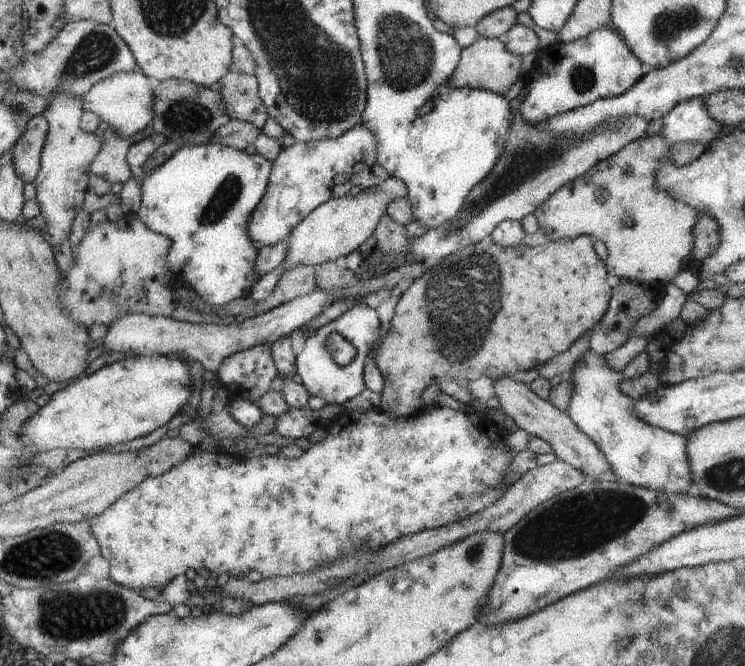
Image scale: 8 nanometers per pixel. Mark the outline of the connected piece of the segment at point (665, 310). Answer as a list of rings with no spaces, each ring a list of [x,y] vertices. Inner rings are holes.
[[[673,283],[664,286],[662,302],[648,316],[640,318],[634,328],[632,336],[652,336],[656,330],[667,328],[680,316],[680,312],[687,300],[687,295]]]

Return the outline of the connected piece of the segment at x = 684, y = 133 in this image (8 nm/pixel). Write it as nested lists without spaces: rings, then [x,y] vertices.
[[[698,97],[678,102],[663,116],[659,134],[662,134],[662,138],[670,145],[690,142],[702,144],[708,149],[712,140],[721,136],[721,127],[722,124],[708,114],[702,97]]]

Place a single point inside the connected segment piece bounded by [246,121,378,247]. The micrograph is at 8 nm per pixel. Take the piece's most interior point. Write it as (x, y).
(301, 179)

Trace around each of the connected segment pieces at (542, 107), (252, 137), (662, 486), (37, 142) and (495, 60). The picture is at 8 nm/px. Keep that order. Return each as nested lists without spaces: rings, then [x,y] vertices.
[[[609,27],[595,30],[586,38],[558,45],[557,51],[545,73],[539,75],[538,70],[534,70],[523,78],[525,93],[519,114],[531,125],[544,124],[552,116],[588,106],[596,100],[616,98],[628,92],[644,76],[641,60]]]
[[[230,119],[228,124],[216,130],[210,143],[224,144],[224,146],[232,146],[232,148],[245,151],[250,144],[256,142],[256,138],[262,133],[263,131],[260,128],[256,128],[250,122]]]
[[[586,350],[567,377],[574,386],[567,410],[570,420],[602,451],[616,480],[666,494],[689,494],[693,482],[685,437],[642,422],[634,412],[635,401],[620,388],[622,380],[623,372],[612,370],[604,356]]]
[[[42,115],[29,117],[26,130],[18,138],[12,149],[14,170],[23,184],[34,182],[41,165],[41,150],[43,149],[47,134],[48,122]]]
[[[480,37],[474,44],[462,49],[461,56],[456,61],[448,84],[452,88],[470,87],[473,89],[489,90],[494,94],[502,95],[518,79],[522,66],[521,56],[514,56],[499,38]]]

